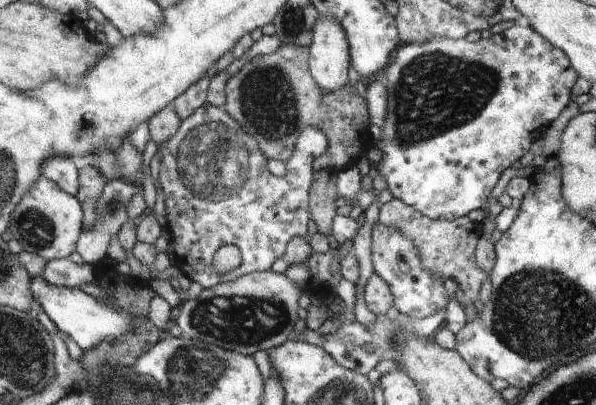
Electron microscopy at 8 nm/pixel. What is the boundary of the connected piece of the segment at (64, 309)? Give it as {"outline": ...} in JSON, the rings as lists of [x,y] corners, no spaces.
{"outline":[[[43,276],[34,278],[33,293],[47,317],[62,334],[69,335],[84,352],[94,348],[100,341],[127,336],[134,332],[136,318],[127,312],[120,312],[106,306],[99,299],[80,291],[78,288],[66,288],[51,285]]]}

